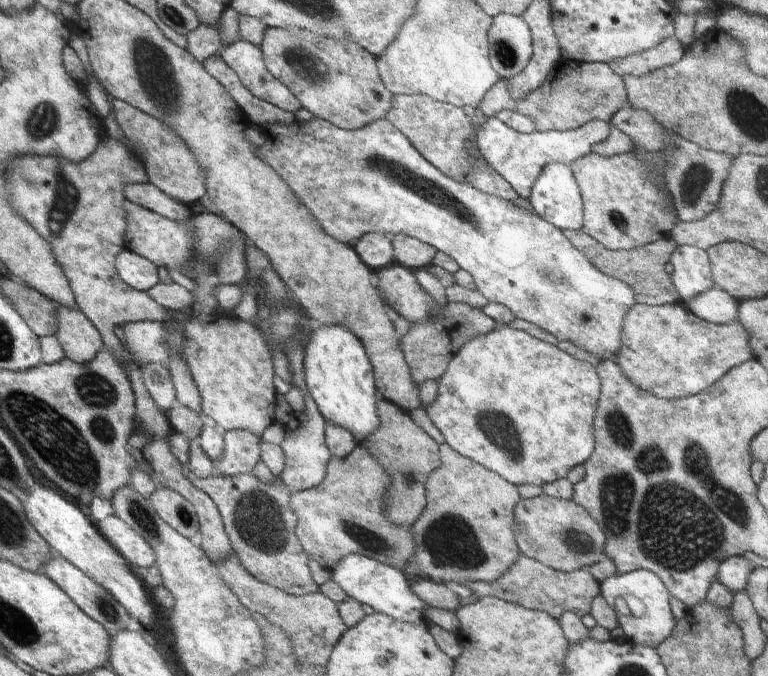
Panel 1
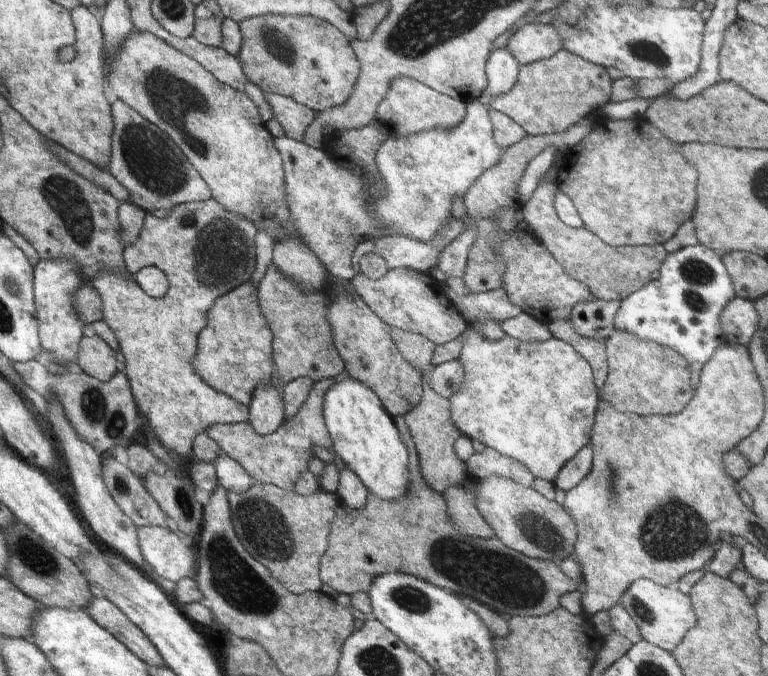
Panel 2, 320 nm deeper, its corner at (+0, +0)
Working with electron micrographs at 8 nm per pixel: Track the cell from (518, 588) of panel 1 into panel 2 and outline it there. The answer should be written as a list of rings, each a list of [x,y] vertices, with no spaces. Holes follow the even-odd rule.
[[[403,416],[393,417],[396,428],[407,446],[409,454],[409,481],[407,493],[398,501],[386,502],[372,493],[368,493],[363,510],[348,508],[339,502],[336,518],[329,532],[327,552],[319,562],[319,577],[324,585],[337,593],[353,595],[367,593],[373,579],[386,573],[408,573],[424,579],[434,586],[446,589],[460,597],[476,599],[505,617],[539,617],[552,612],[560,606],[560,597],[582,589],[582,584],[566,576],[554,561],[530,558],[517,550],[507,547],[500,539],[481,539],[463,535],[452,524],[445,498],[427,485],[421,474],[419,456]]]

